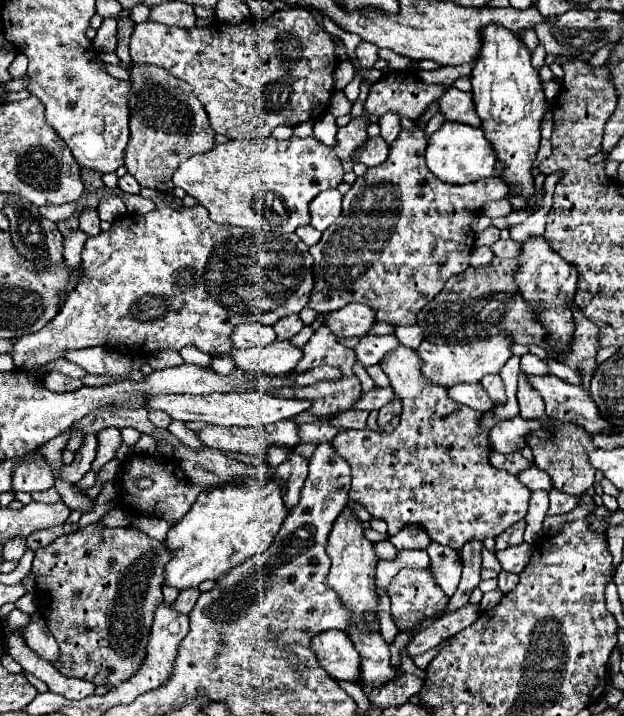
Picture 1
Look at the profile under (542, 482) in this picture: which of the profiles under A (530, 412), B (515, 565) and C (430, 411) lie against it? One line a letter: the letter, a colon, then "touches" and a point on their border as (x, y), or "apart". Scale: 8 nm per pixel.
A: apart
B: apart
C: touches (522, 483)

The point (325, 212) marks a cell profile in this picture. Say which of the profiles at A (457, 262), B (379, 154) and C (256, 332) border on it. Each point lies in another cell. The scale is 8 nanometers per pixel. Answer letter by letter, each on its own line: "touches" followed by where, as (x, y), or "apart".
A: touches (337, 217)
B: apart
C: apart

